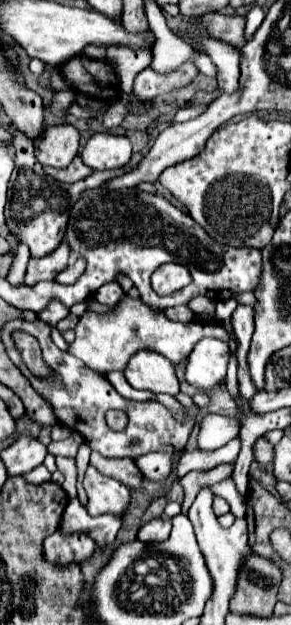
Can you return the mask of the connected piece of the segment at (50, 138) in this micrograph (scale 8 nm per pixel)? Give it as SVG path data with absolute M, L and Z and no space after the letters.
M53 125L43 131L35 147L35 157L43 165L67 167L79 149L79 131L73 125Z

